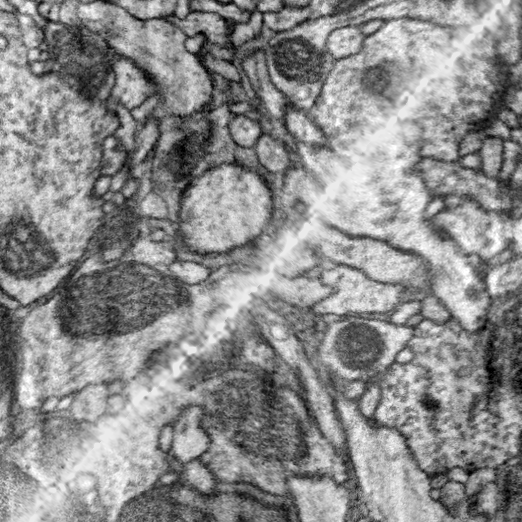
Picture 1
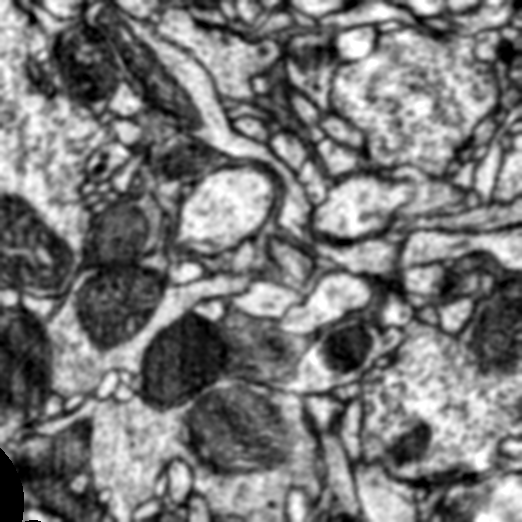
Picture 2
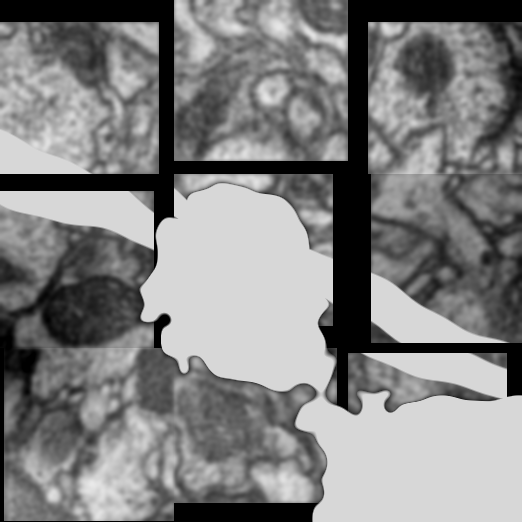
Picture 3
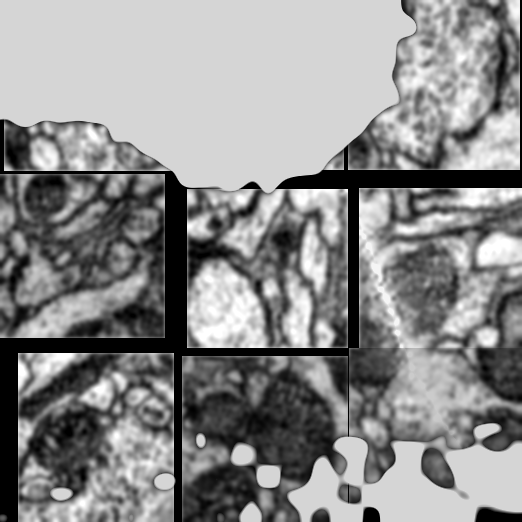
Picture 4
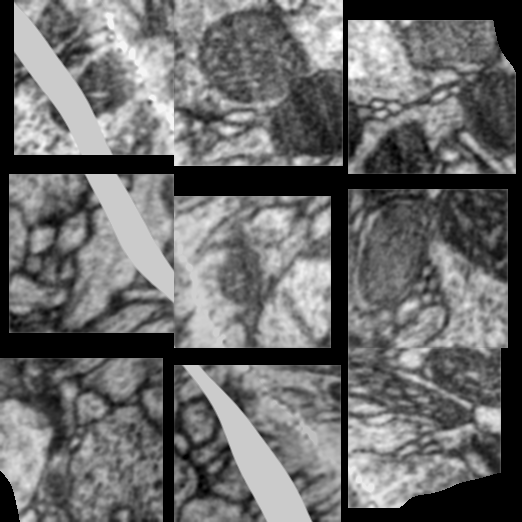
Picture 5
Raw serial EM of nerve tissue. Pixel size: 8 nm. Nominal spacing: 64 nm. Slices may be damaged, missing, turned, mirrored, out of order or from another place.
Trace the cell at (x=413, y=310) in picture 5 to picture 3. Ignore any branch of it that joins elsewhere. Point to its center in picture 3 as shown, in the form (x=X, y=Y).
(x=144, y=117)

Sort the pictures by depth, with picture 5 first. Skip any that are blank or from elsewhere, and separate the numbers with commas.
5, 2, 4, 1, 3

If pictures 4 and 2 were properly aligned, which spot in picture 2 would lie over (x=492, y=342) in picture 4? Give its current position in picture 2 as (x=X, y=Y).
(x=191, y=510)

